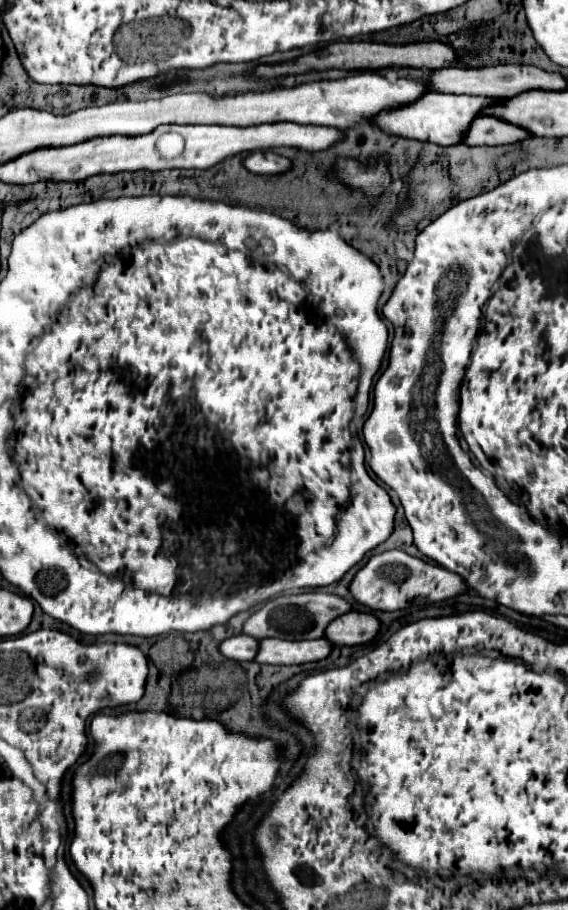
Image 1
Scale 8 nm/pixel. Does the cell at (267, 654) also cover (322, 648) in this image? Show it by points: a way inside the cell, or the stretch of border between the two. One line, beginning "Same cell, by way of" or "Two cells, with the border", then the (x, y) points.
Same cell, by way of (281, 649)

